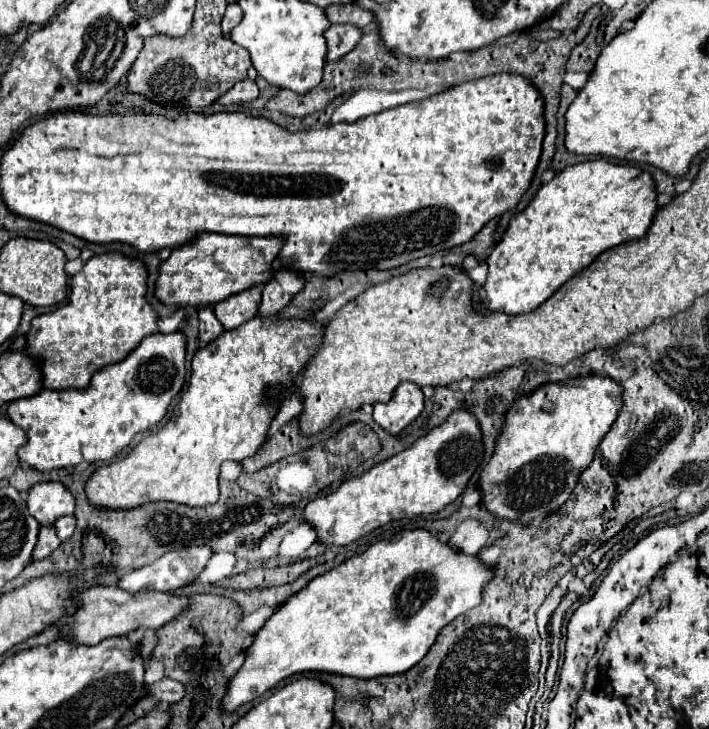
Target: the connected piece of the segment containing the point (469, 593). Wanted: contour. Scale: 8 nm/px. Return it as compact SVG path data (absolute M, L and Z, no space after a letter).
M425 528L405 530L389 540L381 540L363 554L353 556L333 570L317 576L311 580L311 584L307 584L307 588L279 606L279 610L265 622L253 644L247 648L243 666L231 678L223 708L235 710L241 704L247 704L263 692L271 690L287 676L305 670L337 672L353 678L403 674L423 660L437 634L449 622L479 606L483 588L489 584L491 574L495 576L495 568L485 564L479 556L463 554L451 544L441 542L433 532Z

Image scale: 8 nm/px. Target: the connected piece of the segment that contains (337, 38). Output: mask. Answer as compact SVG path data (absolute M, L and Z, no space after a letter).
M331 24L331 28L325 32L327 36L327 58L329 60L341 60L347 52L351 52L351 48L355 48L355 44L361 40L361 30L349 24Z

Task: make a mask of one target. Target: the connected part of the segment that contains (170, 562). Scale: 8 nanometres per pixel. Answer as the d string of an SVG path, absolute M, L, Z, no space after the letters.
M195 546L195 548L181 548L181 550L173 550L163 554L159 560L155 560L155 564L137 568L133 572L125 572L119 578L119 588L129 590L129 592L139 592L139 590L159 590L159 592L175 592L181 590L189 584L195 582L195 578L203 572L203 568L207 566L209 558L213 556L213 550L207 546Z

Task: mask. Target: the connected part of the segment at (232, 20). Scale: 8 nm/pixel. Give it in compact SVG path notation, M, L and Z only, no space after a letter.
M229 4L229 6L227 6L227 12L225 12L225 16L223 16L223 22L221 22L223 32L229 34L231 28L235 28L235 26L239 24L241 16L243 16L243 12L241 12L239 4Z

